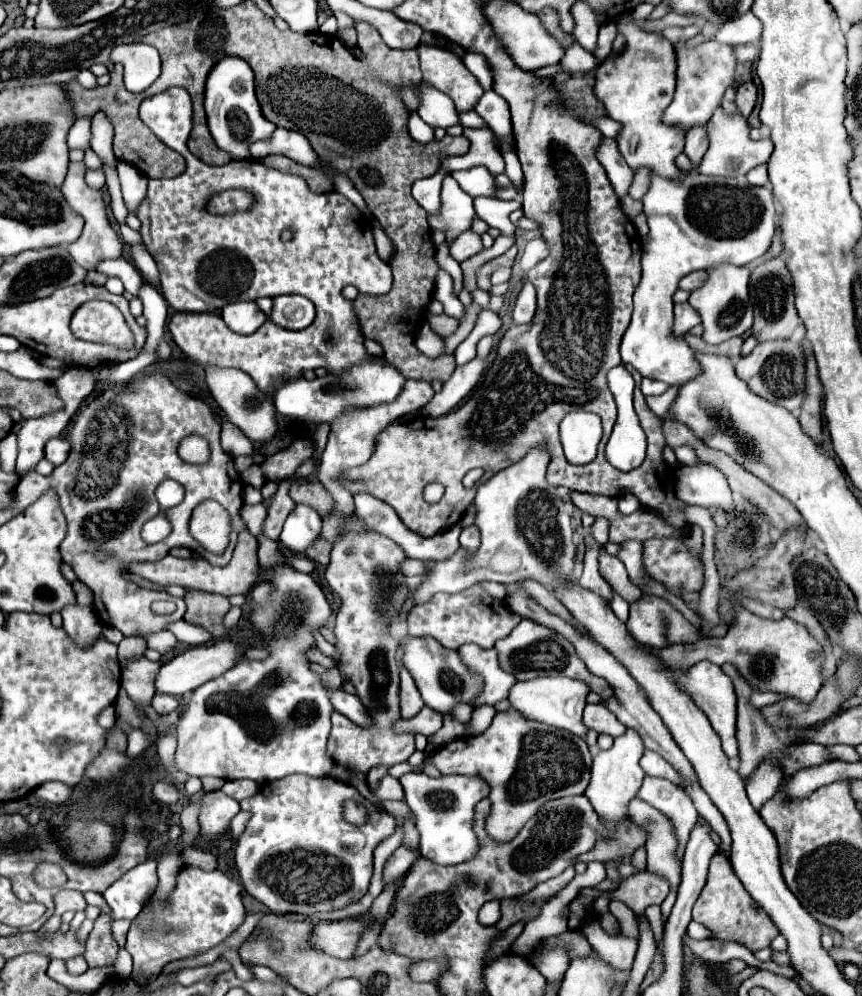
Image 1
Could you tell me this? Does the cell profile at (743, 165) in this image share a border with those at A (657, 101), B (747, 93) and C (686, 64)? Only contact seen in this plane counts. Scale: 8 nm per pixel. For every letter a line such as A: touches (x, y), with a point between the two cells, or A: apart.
A: touches (719, 175)
B: touches (741, 114)
C: touches (712, 115)

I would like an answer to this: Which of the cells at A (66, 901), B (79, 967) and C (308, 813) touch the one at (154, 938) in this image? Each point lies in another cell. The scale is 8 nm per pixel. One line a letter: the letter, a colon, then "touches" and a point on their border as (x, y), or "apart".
A: apart
B: apart
C: touches (240, 883)

